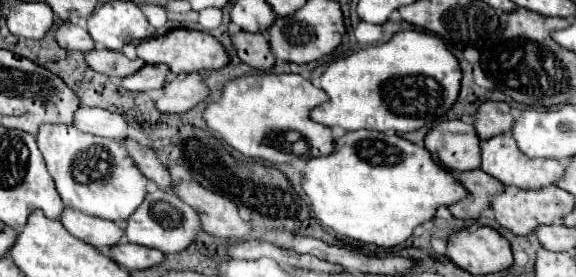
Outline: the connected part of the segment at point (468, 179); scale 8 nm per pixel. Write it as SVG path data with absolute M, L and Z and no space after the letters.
M484 170L462 172L462 174L458 174L458 180L466 186L470 196L468 196L468 200L460 200L460 202L452 204L450 212L462 220L480 218L482 212L490 208L492 198L504 190L500 180L488 176Z

